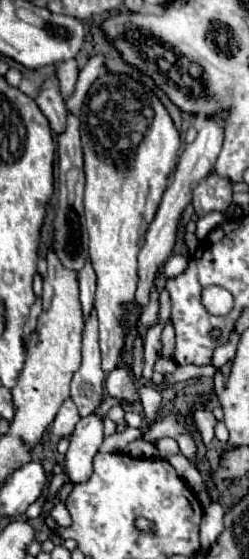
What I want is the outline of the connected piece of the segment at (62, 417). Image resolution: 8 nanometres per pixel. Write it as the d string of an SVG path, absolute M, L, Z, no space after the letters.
M67 398L67 400L61 404L61 408L59 408L59 412L57 412L55 420L53 420L51 430L53 430L53 434L59 436L59 438L71 436L73 430L75 430L75 424L77 424L79 420L81 420L81 416L79 416L79 412L77 412L77 406L73 404L71 398Z

